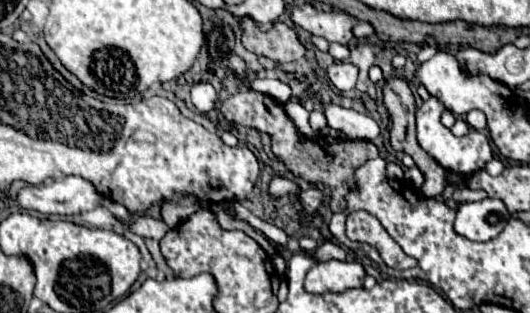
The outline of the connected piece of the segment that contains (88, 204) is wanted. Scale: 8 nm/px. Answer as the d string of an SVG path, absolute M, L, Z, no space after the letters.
M64 177L44 187L28 185L16 195L18 205L44 215L78 215L100 207L102 195L82 177Z

